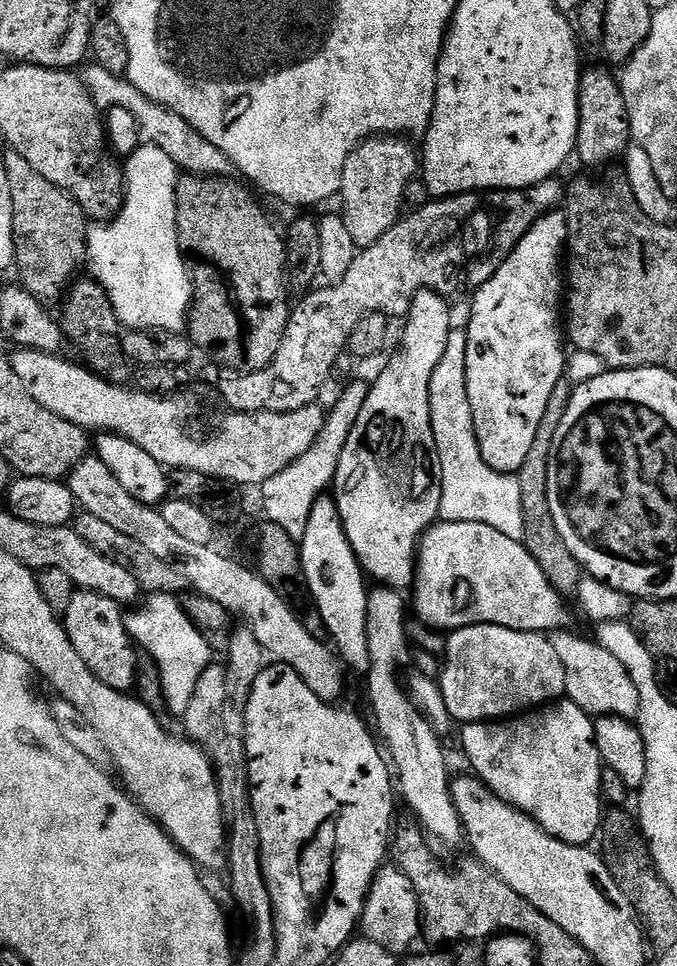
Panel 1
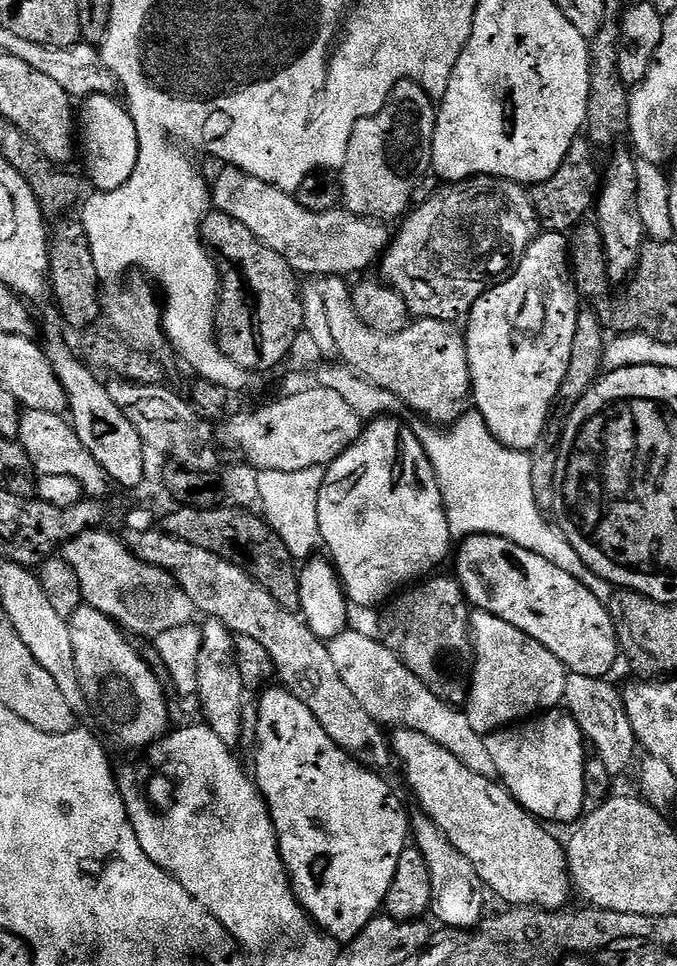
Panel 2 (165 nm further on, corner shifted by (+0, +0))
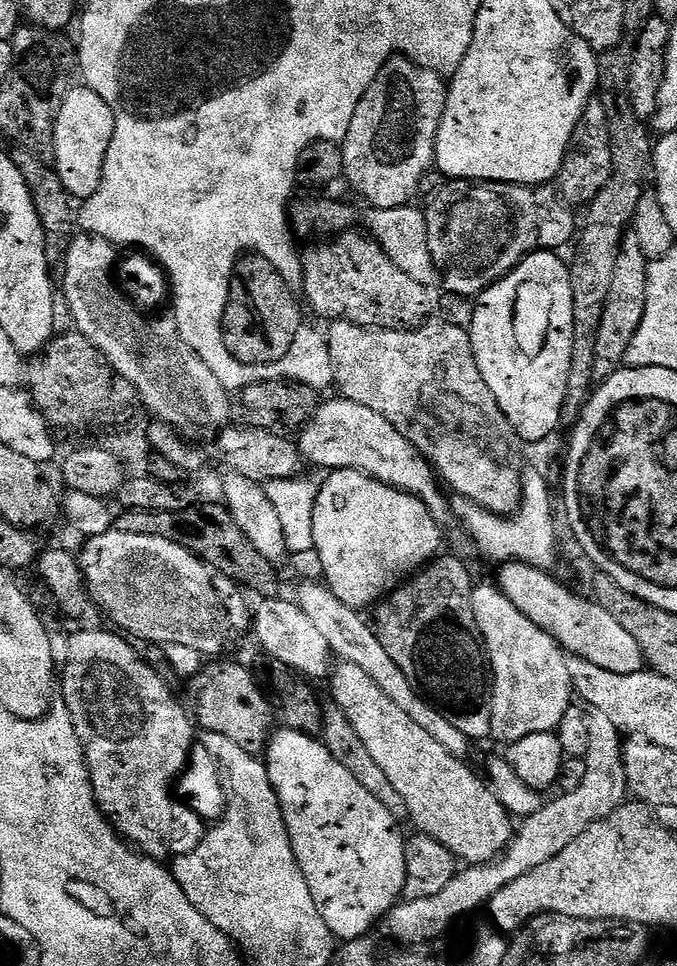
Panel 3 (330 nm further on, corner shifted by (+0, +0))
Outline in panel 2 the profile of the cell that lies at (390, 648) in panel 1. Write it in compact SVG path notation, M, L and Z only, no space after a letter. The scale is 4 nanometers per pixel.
M413 815L410 820L410 832L414 837L414 846L420 851L422 858L426 858L426 866L430 866L431 915L436 915L448 930L475 929L485 919L486 889L482 878L478 878L478 870L474 870L470 858L466 858L462 850L454 847L450 838L446 838L446 834L442 834L440 827L428 816Z

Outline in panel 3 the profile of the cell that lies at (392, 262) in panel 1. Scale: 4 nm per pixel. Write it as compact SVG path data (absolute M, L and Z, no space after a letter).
M448 180L444 185L437 190L432 196L432 201L429 202L428 208L423 209L424 217L426 218L426 234L430 242L430 258L434 258L434 266L444 276L444 288L448 292L457 292L460 296L469 296L475 298L481 292L485 292L492 284L496 284L508 275L524 257L531 252L550 252L560 250L563 244L571 245L574 237L578 232L578 216L576 216L571 207L565 204L559 191L552 186L529 186L527 184L498 184L495 182L481 182L478 180Z

